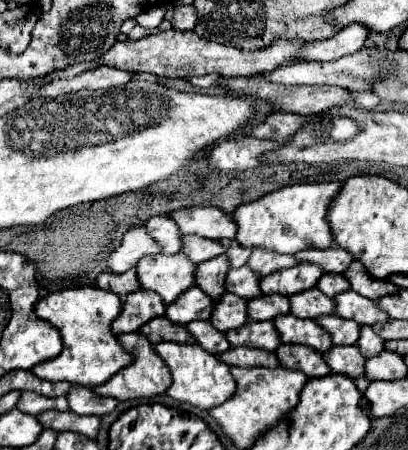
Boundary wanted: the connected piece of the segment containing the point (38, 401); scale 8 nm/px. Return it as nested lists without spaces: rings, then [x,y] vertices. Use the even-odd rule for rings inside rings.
[[[21,392],[17,408],[25,414],[37,416],[39,412],[45,412],[45,410],[69,410],[69,404],[67,404],[65,396],[47,398],[47,396],[35,394],[35,392]]]

